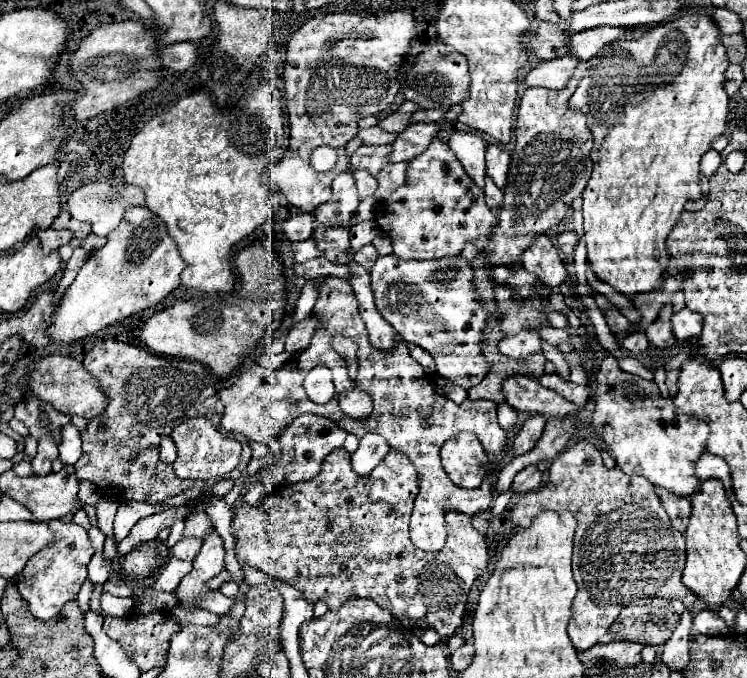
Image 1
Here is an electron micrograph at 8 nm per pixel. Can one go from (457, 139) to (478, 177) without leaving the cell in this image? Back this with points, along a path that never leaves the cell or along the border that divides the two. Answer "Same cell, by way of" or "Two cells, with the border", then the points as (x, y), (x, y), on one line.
Same cell, by way of (474, 158)

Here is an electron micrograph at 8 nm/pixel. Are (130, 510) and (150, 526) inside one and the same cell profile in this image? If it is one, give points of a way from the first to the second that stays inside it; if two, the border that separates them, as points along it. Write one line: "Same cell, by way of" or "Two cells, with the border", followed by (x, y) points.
Two cells, with the border (117, 542), (124, 540), (128, 536), (128, 533), (130, 533), (130, 531), (132, 530), (132, 527), (140, 519), (159, 513), (161, 510)

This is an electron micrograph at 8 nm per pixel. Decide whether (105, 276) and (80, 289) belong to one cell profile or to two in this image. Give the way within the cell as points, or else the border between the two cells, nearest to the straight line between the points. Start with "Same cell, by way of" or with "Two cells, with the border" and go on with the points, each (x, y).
Same cell, by way of (93, 290)

